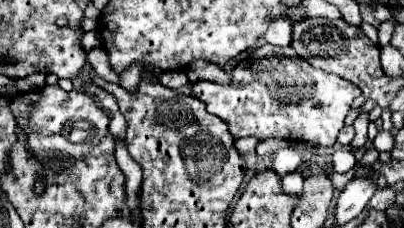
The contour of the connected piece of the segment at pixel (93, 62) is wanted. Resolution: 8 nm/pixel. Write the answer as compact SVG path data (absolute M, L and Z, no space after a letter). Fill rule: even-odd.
M92 47L88 51L88 63L90 67L94 69L94 73L100 77L100 79L106 79L110 83L120 83L120 77L110 69L108 65L108 55L102 47Z

